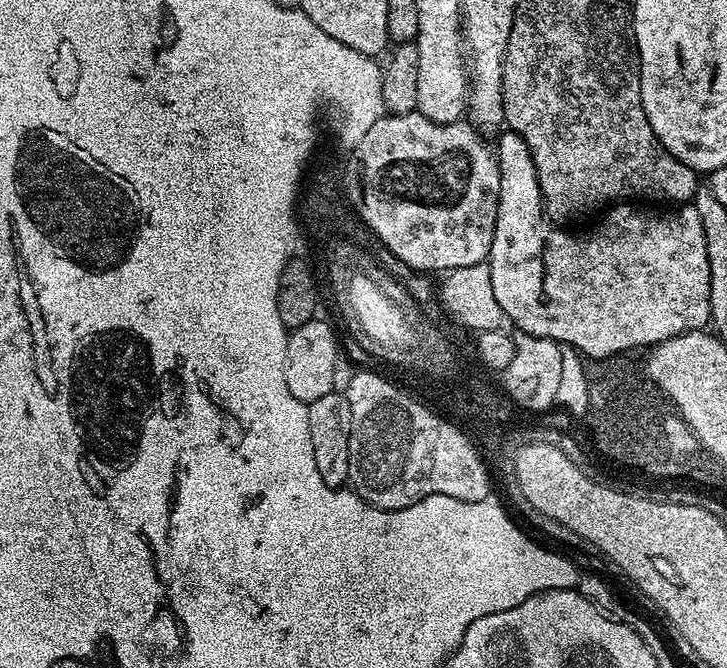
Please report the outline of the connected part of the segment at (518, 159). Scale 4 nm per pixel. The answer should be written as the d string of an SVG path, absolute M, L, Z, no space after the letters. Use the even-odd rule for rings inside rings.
M504 130L499 133L500 141L494 144L496 165L500 171L500 189L498 190L498 218L494 222L494 242L490 246L487 258L490 270L490 283L494 286L494 298L498 298L498 306L506 310L513 325L519 331L537 336L550 338L561 346L580 353L581 357L589 361L606 360L628 354L631 348L647 350L653 344L660 344L663 340L674 338L683 332L699 332L711 321L710 314L710 262L706 258L706 234L702 234L702 218L698 215L695 203L681 204L675 210L660 210L664 212L647 212L647 207L633 206L628 202L620 202L609 207L603 213L604 221L593 232L585 236L575 236L572 232L563 232L563 227L557 226L549 220L544 211L544 199L538 186L538 176L534 170L533 158L526 142L514 131Z

